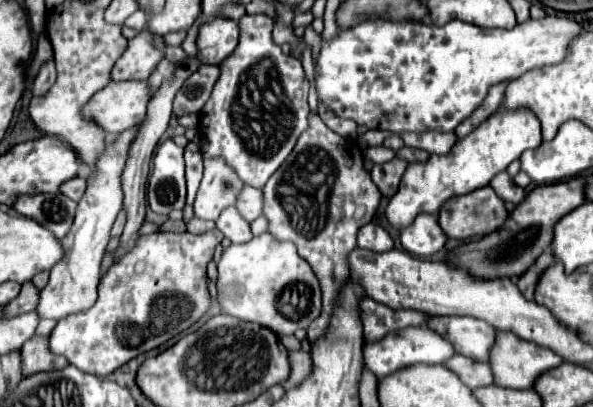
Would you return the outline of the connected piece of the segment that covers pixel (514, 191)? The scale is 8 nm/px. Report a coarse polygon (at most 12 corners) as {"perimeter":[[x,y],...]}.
{"perimeter":[[509,173],[489,181],[493,191],[511,203],[525,199],[525,191],[513,183]]}

